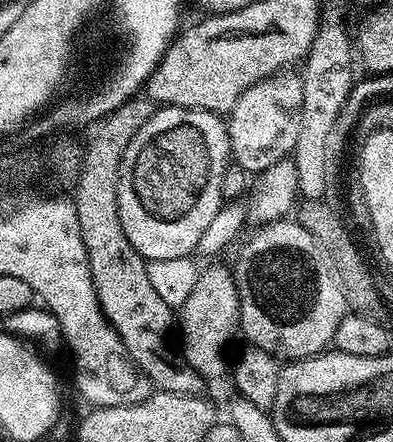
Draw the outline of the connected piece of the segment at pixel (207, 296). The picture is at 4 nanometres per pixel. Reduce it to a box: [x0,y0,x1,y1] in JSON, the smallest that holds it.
[177,264,239,381]

